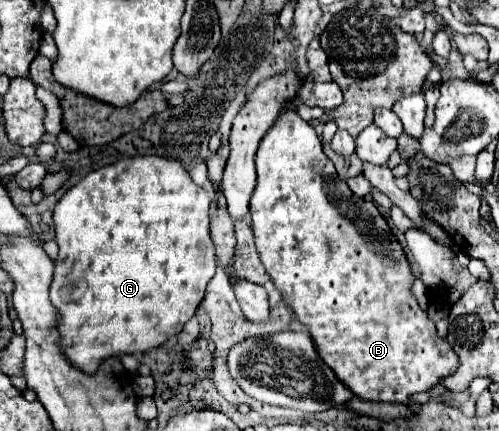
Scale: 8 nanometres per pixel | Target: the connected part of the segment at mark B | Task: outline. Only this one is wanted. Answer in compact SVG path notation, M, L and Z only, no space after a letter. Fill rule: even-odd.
M288 102L286 108L282 108L282 112L280 112L278 120L272 124L270 132L264 134L264 138L260 140L260 146L258 146L258 152L256 152L256 172L258 172L258 182L256 182L256 188L254 188L252 198L250 198L250 216L252 216L252 230L254 230L260 260L264 264L266 272L270 274L274 286L282 292L284 302L294 310L296 318L310 328L310 334L312 334L312 340L314 340L314 344L318 348L318 354L322 356L322 360L326 364L330 364L330 368L336 372L336 376L358 398L378 400L378 402L402 402L402 404L408 402L410 394L424 392L424 390L432 388L434 384L438 384L440 378L450 376L458 366L458 358L456 358L454 350L448 346L448 342L444 338L438 338L436 326L430 320L426 320L426 314L422 312L416 298L412 296L410 284L412 284L414 276L410 274L410 268L408 268L406 256L402 252L402 246L398 244L398 240L390 232L388 222L378 212L378 208L370 200L356 198L352 194L352 190L348 188L348 184L338 178L334 164L322 152L322 142L320 142L318 134L314 132L314 128L308 122L304 122L298 116L296 106L292 102Z

